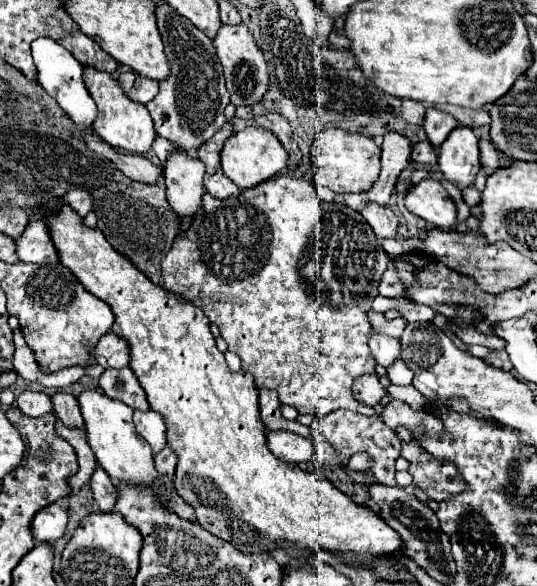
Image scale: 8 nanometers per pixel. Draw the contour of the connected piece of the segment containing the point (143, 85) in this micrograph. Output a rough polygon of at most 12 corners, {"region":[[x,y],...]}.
{"region":[[137,76],[129,96],[147,104],[157,96],[157,82]]}

